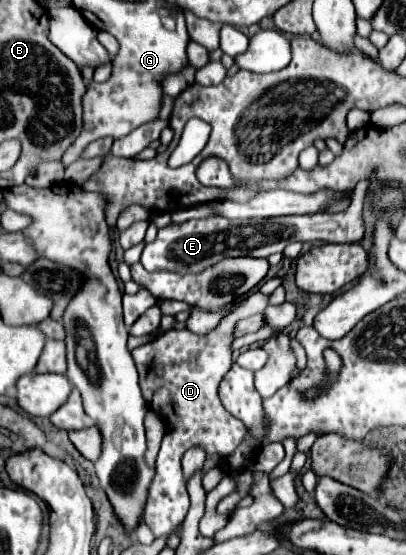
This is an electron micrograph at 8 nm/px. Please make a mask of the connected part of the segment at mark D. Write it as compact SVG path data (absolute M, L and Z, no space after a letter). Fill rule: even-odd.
M254 292L246 302L232 310L212 332L200 336L190 330L168 330L144 346L132 350L136 368L140 372L140 390L150 410L154 410L166 424L160 454L156 460L156 476L148 488L148 506L144 508L144 520L156 538L170 536L184 520L190 500L182 478L180 460L186 450L202 448L206 454L228 456L246 436L242 420L224 410L218 398L218 384L232 368L232 342L236 322L252 314L264 312L268 298Z

